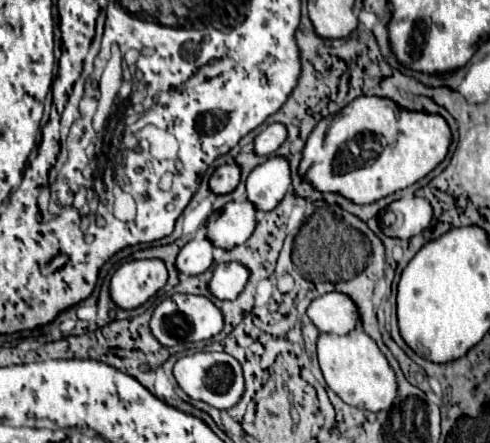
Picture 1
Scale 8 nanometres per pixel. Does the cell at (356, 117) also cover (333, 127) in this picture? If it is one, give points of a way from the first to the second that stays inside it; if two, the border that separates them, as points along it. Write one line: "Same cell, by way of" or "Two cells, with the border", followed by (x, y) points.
Same cell, by way of (345, 126)

